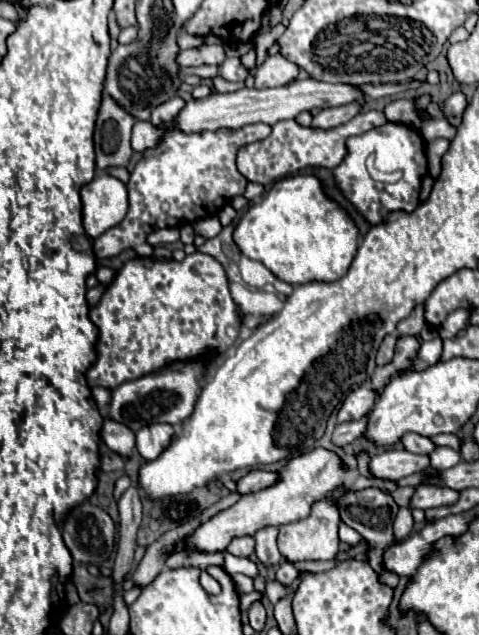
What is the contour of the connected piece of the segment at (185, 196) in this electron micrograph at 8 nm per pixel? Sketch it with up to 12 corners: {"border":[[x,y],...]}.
{"border":[[271,126],[167,128],[137,162],[125,220],[97,258],[217,216],[245,192],[241,146]]}

